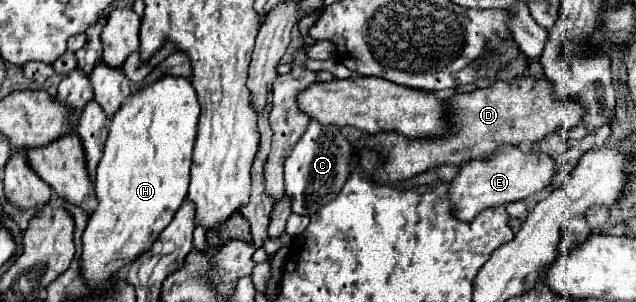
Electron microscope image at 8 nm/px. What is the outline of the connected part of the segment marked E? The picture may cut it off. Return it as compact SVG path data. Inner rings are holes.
M498 146L498 150L484 160L470 160L462 164L460 174L452 180L452 206L456 218L470 222L490 206L510 204L538 196L554 180L558 166L554 156L542 152L522 152L518 146Z

